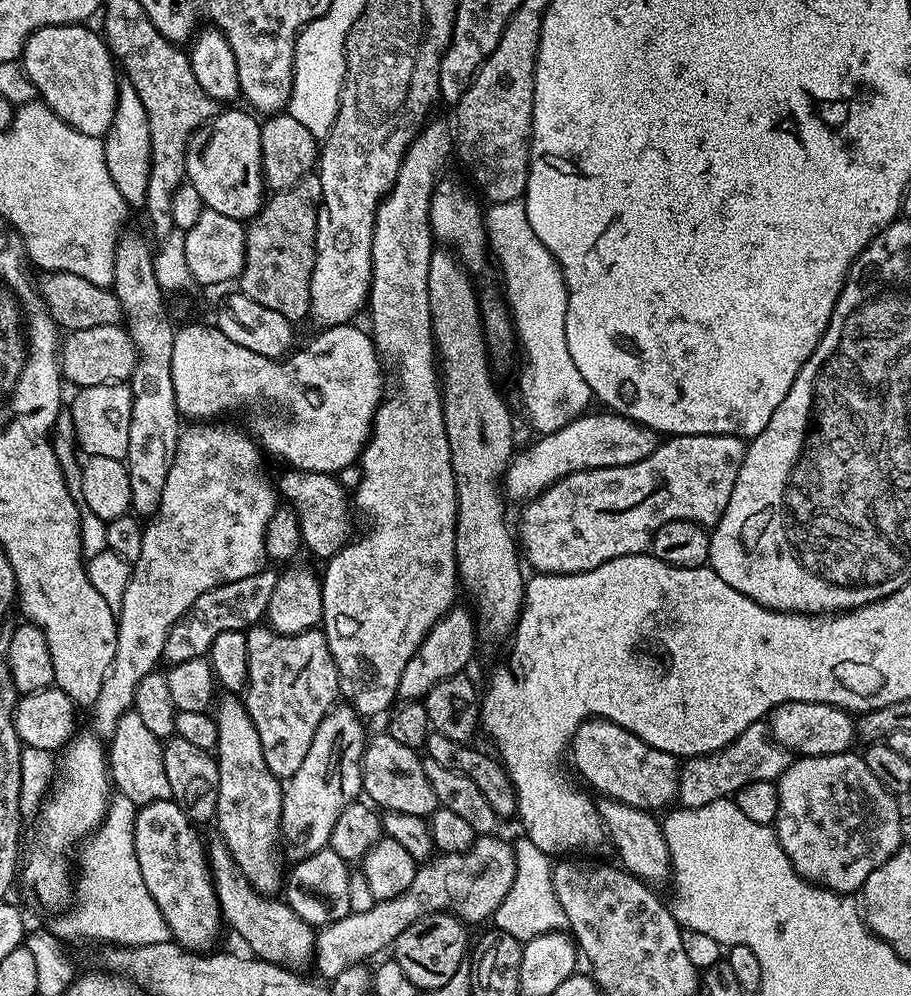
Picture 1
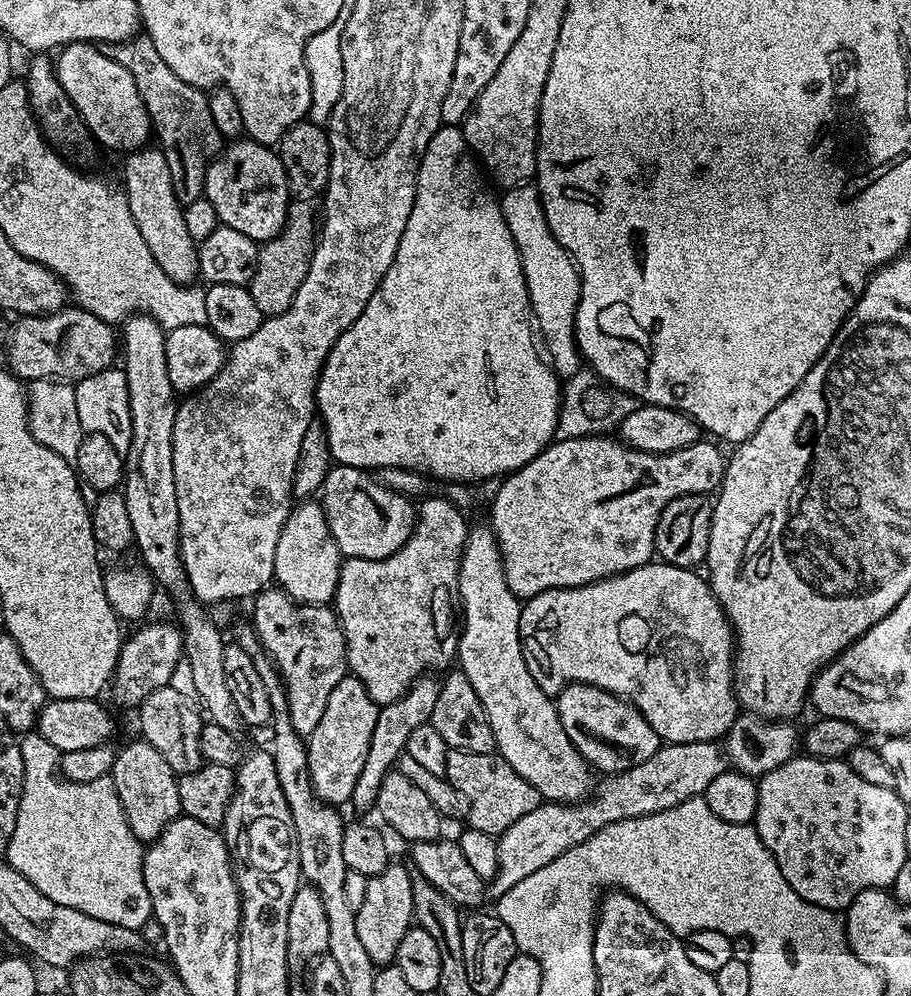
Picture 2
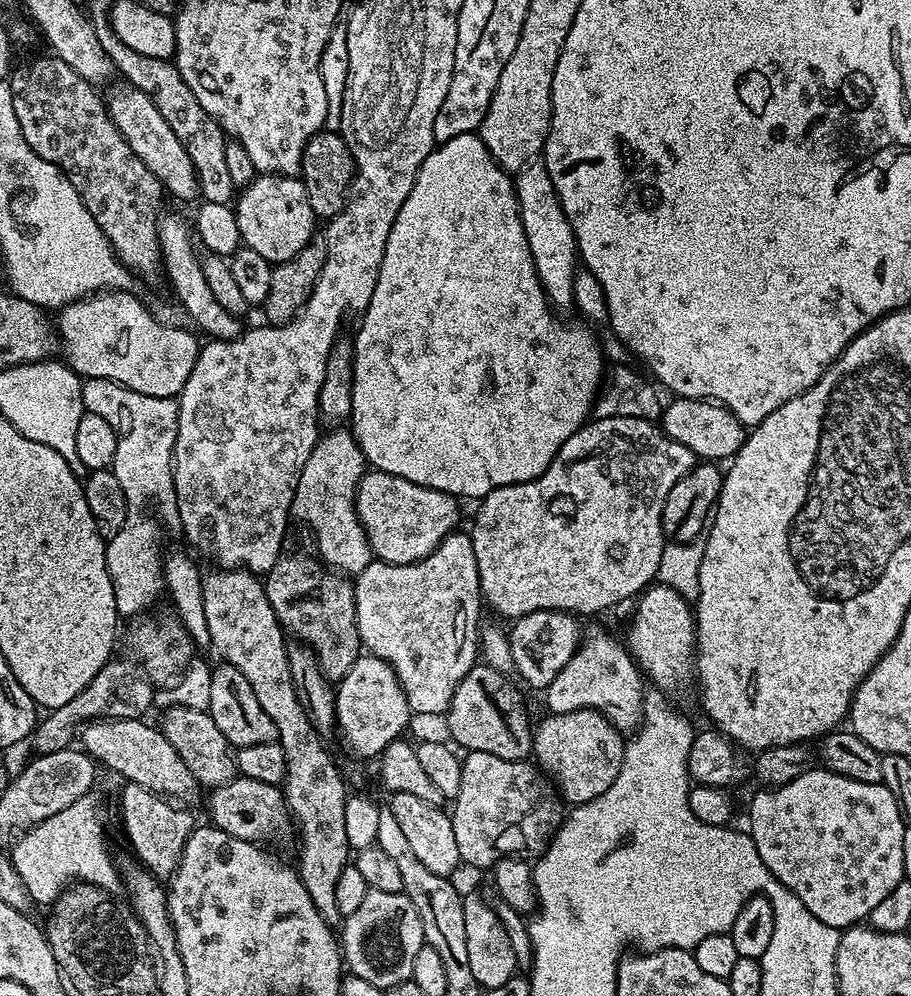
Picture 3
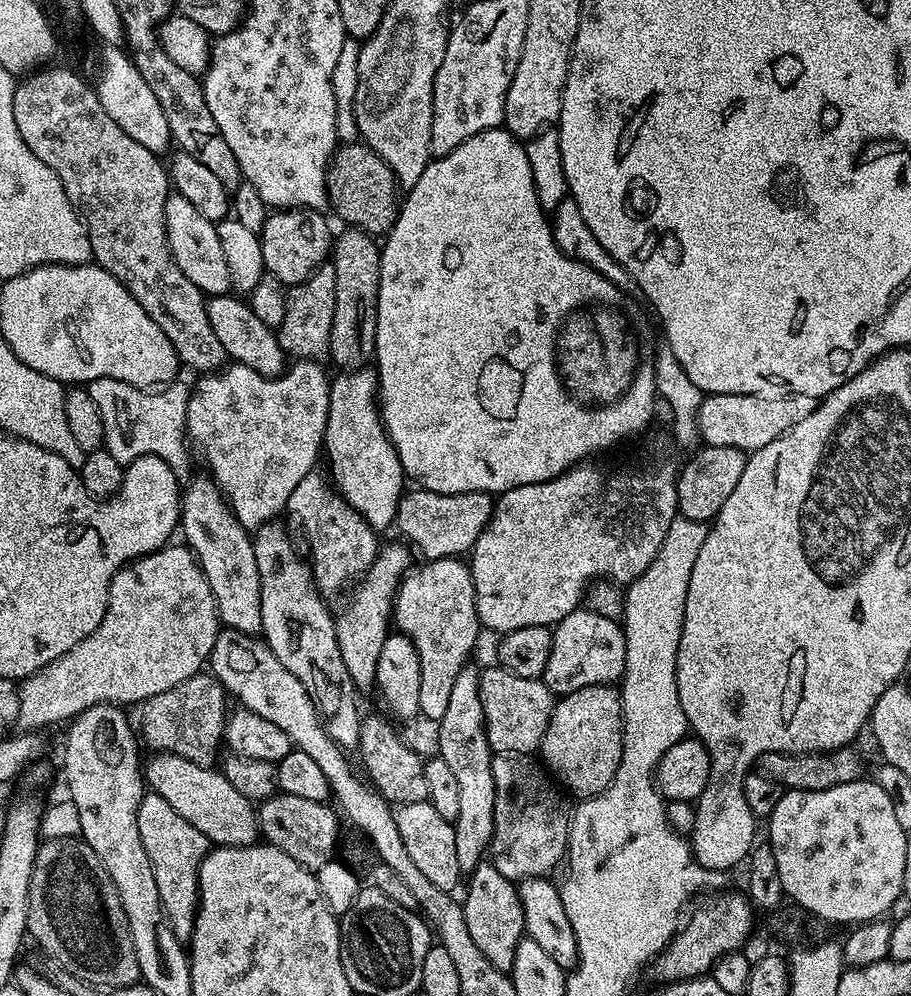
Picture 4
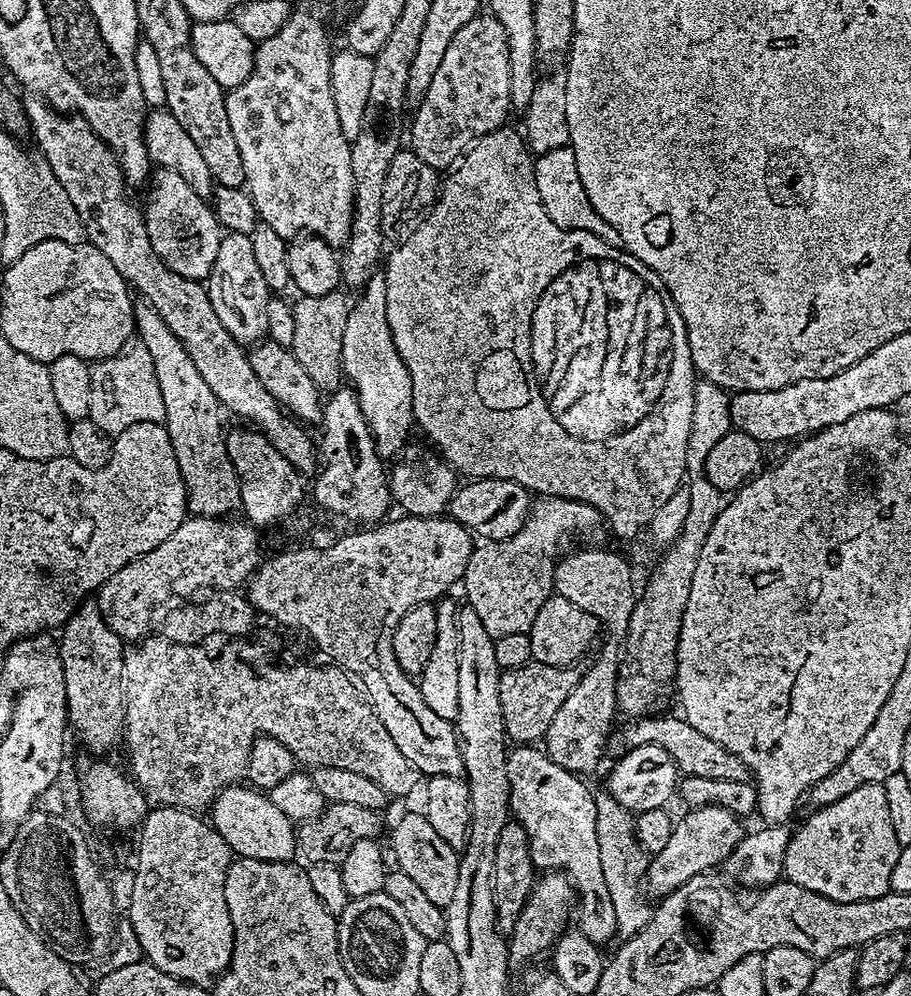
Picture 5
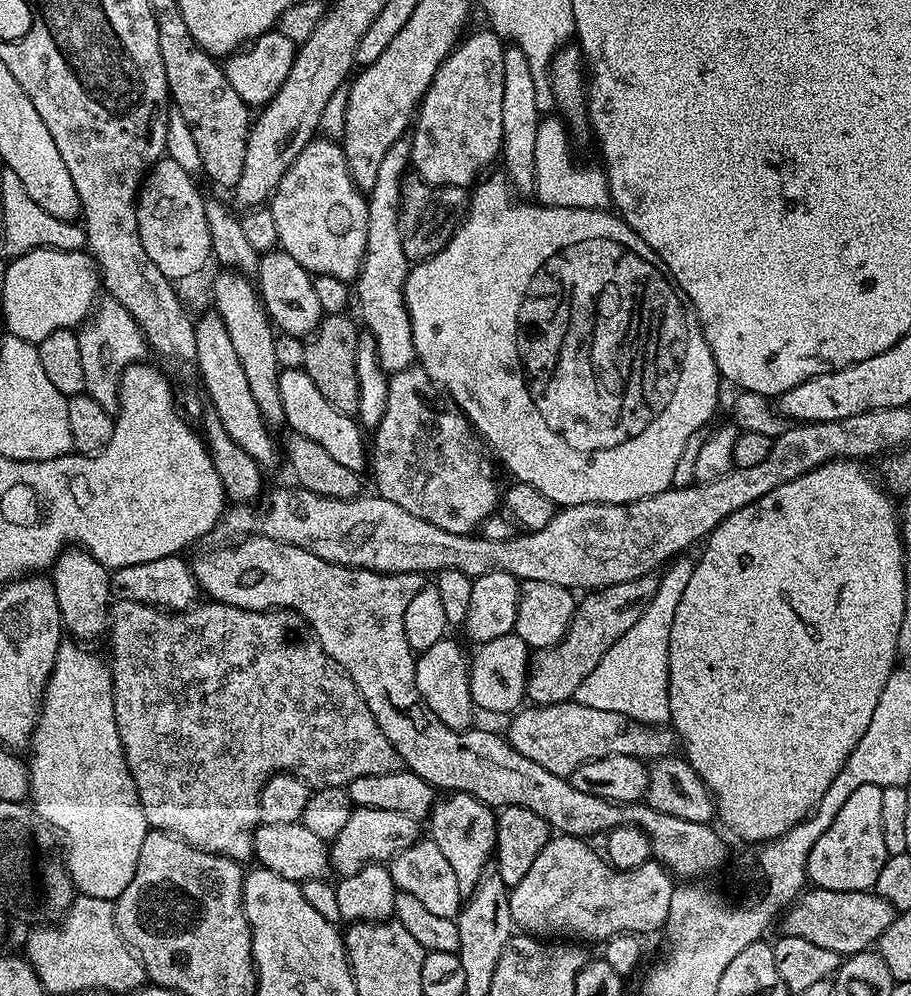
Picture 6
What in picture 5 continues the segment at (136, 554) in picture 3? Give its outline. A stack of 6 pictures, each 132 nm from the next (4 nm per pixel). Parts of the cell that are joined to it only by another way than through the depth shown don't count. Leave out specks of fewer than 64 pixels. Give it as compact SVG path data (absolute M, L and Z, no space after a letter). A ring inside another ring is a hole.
M129 347L108 360L97 360L91 365L90 419L113 438L123 435L126 430L142 422L159 424L166 414L158 374L154 374L154 362L150 362L150 354L145 348L135 347Z

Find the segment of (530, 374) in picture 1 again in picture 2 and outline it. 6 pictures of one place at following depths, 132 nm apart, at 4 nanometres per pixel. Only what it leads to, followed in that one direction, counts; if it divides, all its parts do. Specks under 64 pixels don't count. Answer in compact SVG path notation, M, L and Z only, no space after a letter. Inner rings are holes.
M535 183L515 184L499 197L502 218L514 234L518 254L522 258L522 270L532 303L532 315L538 321L538 332L548 343L550 364L561 377L567 378L582 368L582 357L576 347L576 307L580 301L580 271L568 251L554 238L542 210L540 191Z

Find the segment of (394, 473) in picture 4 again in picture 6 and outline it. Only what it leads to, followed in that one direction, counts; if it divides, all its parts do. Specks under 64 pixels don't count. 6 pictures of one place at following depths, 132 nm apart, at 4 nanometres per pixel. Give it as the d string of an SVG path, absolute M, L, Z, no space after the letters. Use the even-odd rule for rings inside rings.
M407 139L396 140L390 150L382 158L382 166L378 166L378 182L367 193L368 229L366 230L366 250L364 260L360 264L360 273L354 281L354 300L360 303L359 319L364 319L363 327L374 338L380 355L380 367L385 373L401 372L404 368L413 367L416 360L416 347L412 337L412 327L408 317L408 308L404 305L404 284L408 281L410 261L402 250L402 238L398 234L398 214L400 213L400 182L409 171L412 145Z

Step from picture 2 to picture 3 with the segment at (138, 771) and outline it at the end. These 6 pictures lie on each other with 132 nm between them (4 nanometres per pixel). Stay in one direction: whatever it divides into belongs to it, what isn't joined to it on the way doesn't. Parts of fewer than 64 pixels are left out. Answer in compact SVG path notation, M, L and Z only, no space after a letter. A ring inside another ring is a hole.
M125 783L123 787L120 792L120 816L124 819L124 832L128 835L128 842L136 851L135 859L157 880L167 881L176 872L182 850L192 833L192 816L184 809L187 807L177 806L171 799L146 790L146 786Z

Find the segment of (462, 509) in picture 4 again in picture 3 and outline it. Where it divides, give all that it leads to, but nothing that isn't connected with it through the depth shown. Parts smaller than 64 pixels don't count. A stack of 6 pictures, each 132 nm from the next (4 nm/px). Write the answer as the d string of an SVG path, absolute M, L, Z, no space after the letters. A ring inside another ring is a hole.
M375 470L365 471L364 477L360 480L360 485L356 487L356 513L362 522L362 526L366 530L366 538L372 547L373 557L375 557L377 561L385 564L412 564L414 561L421 560L422 558L426 558L430 555L430 553L432 553L433 550L437 548L451 532L457 531L459 524L456 523L460 520L460 504L461 501L457 499L457 497L452 496L449 492L434 490L433 488L428 488L427 486L418 486L406 478L398 478L394 474L386 474L385 472L378 472Z

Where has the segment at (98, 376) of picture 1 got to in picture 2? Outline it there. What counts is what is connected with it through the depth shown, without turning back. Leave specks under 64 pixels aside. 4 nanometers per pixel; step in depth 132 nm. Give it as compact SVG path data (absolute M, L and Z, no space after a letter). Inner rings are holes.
M65 306L60 312L49 316L20 316L12 328L12 337L8 340L7 367L12 375L24 382L55 380L57 382L75 382L88 376L100 376L118 356L118 332L109 321L84 311L79 306Z

